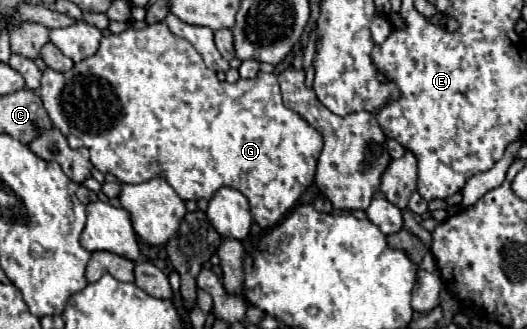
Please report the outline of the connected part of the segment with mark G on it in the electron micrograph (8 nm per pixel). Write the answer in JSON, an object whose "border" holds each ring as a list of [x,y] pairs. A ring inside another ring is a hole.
{"border":[[[157,22],[151,26],[145,26],[143,30],[135,30],[135,28],[127,28],[121,34],[109,34],[101,38],[101,46],[97,50],[95,56],[81,60],[79,64],[75,64],[71,70],[67,72],[55,72],[51,68],[47,68],[43,72],[41,78],[41,100],[43,106],[53,122],[55,128],[59,128],[63,132],[63,136],[67,136],[67,142],[71,148],[81,148],[85,146],[91,152],[91,164],[101,170],[103,174],[111,172],[119,178],[119,182],[129,182],[129,184],[139,184],[139,182],[147,182],[153,176],[163,176],[167,178],[167,182],[173,186],[173,190],[183,198],[183,200],[199,200],[199,198],[211,198],[221,186],[231,186],[237,188],[239,192],[243,192],[251,204],[251,214],[253,220],[263,228],[273,228],[277,226],[291,210],[293,204],[299,200],[301,192],[313,182],[315,178],[315,168],[317,168],[317,160],[323,148],[323,138],[321,134],[307,124],[307,120],[303,120],[297,112],[291,112],[289,108],[285,108],[285,104],[281,102],[281,92],[279,92],[279,82],[275,74],[265,74],[259,72],[257,78],[253,80],[239,80],[237,84],[229,84],[229,82],[221,82],[217,78],[217,74],[213,70],[209,70],[207,66],[203,66],[203,58],[201,54],[193,48],[191,42],[175,36],[165,22]]]}

